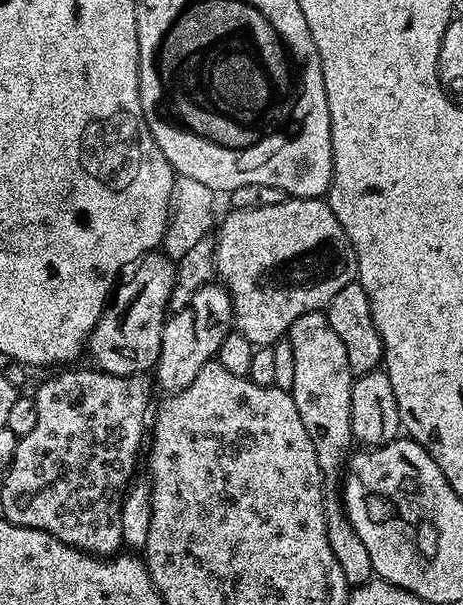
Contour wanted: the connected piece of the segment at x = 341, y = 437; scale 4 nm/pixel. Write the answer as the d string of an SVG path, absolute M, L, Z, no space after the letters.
M319 310L298 316L298 320L290 324L286 340L290 348L294 348L294 384L290 391L294 408L298 408L298 416L302 416L302 425L310 435L310 444L314 444L314 456L318 456L318 468L324 478L326 536L330 540L334 560L338 560L342 568L342 576L346 576L349 587L355 588L371 582L374 575L370 552L366 552L362 540L358 540L358 532L354 532L344 512L342 490L337 485L354 450L350 424L350 392L354 375L350 359L346 357L346 347L341 338L335 334L334 328L330 328L327 313Z

